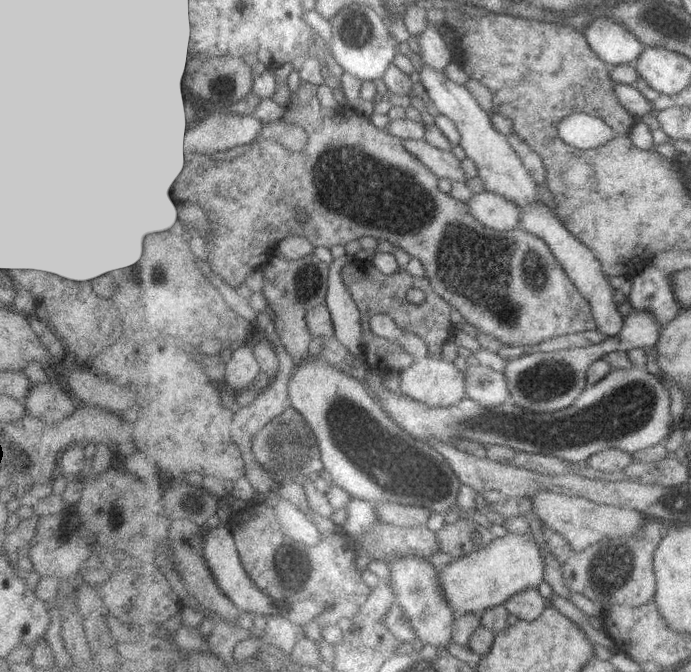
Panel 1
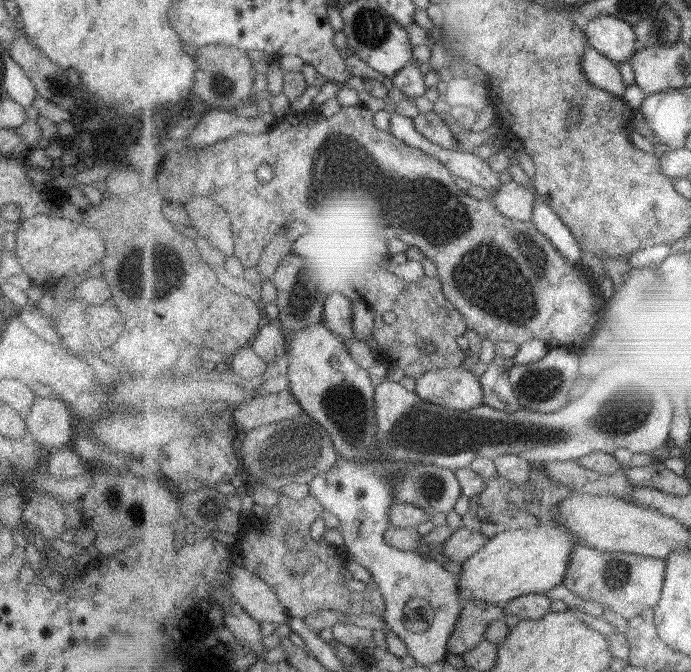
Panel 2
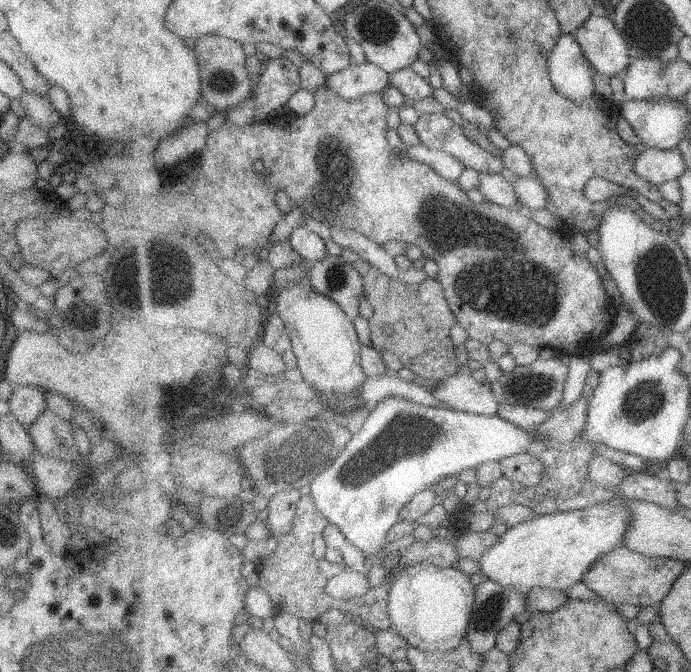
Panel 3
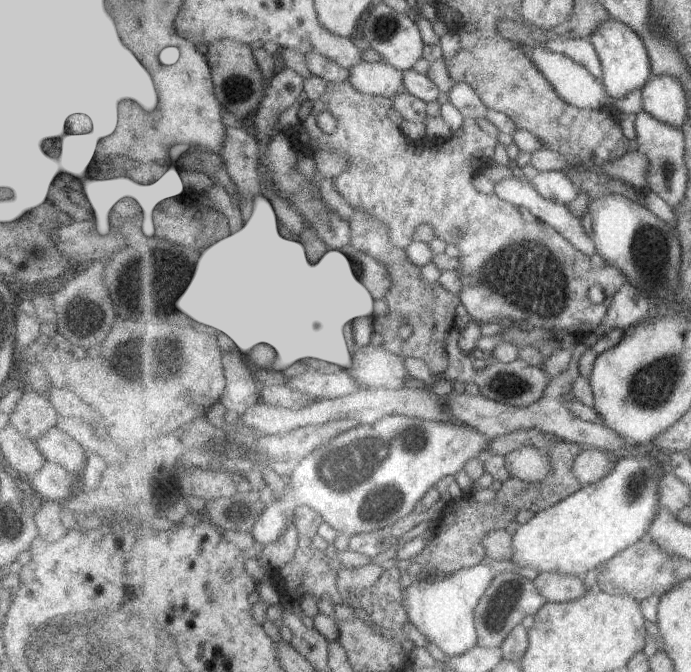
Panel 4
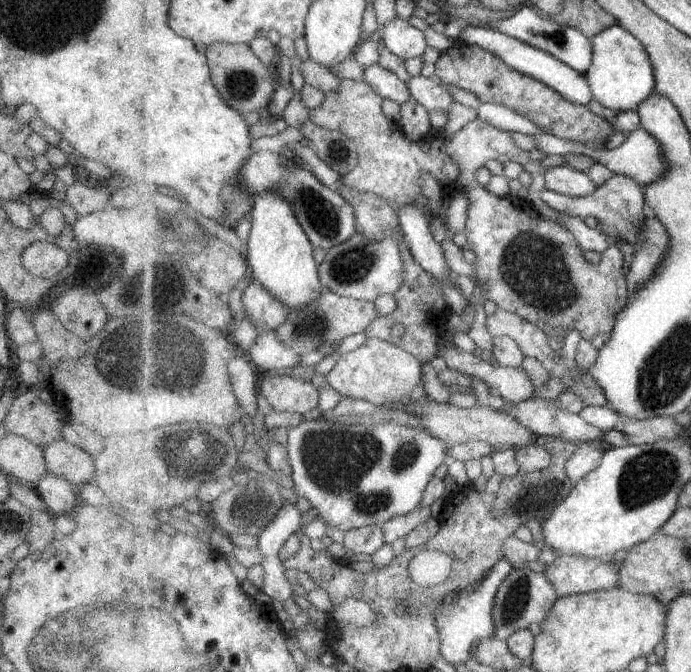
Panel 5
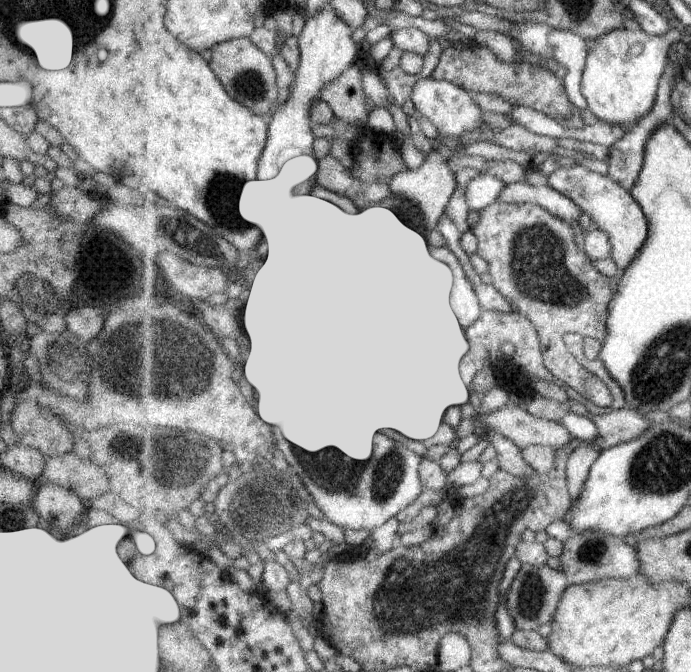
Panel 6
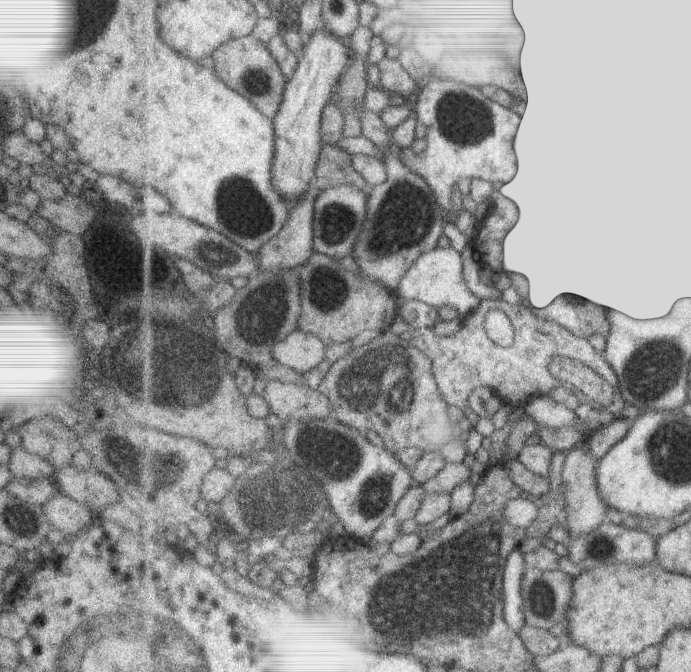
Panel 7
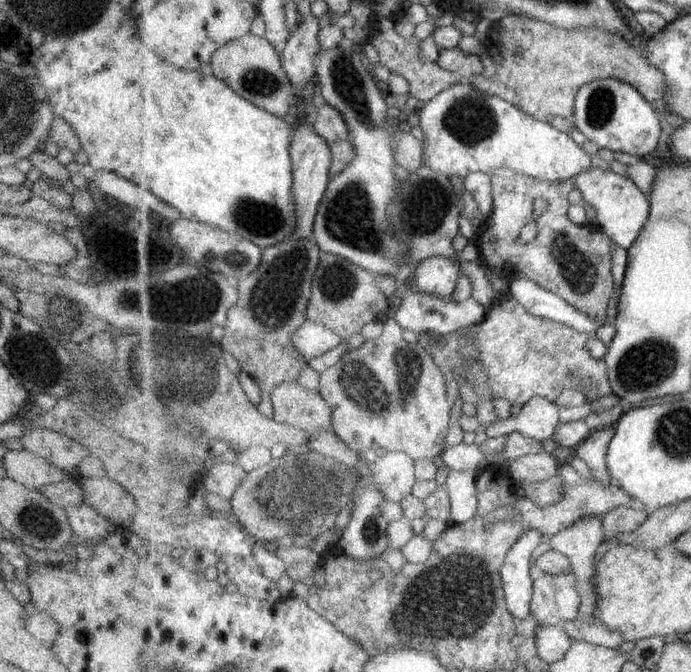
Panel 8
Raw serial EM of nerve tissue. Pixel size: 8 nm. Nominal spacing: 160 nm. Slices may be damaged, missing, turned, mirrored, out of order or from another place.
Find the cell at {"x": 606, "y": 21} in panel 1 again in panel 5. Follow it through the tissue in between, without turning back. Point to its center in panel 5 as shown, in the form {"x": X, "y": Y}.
{"x": 622, "y": 77}

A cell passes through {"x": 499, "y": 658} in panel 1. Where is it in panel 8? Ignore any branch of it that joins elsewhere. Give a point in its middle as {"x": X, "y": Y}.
{"x": 641, "y": 593}

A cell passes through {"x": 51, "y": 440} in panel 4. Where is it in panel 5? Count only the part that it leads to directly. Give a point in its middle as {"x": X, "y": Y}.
{"x": 64, "y": 459}

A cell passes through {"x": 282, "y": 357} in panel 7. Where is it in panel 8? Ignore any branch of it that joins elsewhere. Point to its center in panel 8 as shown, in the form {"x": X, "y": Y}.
{"x": 313, "y": 339}

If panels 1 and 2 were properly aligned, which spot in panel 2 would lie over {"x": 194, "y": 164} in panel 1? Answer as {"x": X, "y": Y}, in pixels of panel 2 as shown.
{"x": 190, "y": 161}

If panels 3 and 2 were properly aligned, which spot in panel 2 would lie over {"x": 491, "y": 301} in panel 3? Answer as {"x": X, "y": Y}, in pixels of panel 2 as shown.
{"x": 494, "y": 296}

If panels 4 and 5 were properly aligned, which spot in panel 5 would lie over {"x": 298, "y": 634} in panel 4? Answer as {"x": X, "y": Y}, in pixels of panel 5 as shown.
{"x": 298, "y": 634}

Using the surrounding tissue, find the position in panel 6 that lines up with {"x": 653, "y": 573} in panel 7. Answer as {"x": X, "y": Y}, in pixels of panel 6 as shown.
{"x": 653, "y": 573}

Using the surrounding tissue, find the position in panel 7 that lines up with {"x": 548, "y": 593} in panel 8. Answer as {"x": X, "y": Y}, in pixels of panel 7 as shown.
{"x": 547, "y": 594}

